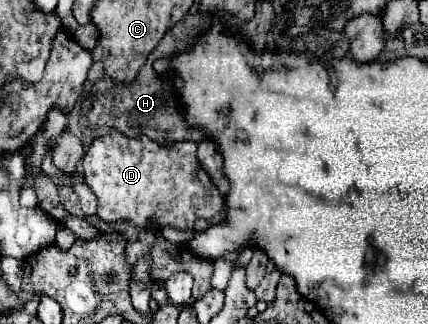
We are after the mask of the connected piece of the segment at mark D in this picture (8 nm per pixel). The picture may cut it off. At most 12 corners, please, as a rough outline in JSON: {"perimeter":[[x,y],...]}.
{"perimeter":[[111,128],[83,174],[97,216],[193,230],[225,198],[191,140]]}

